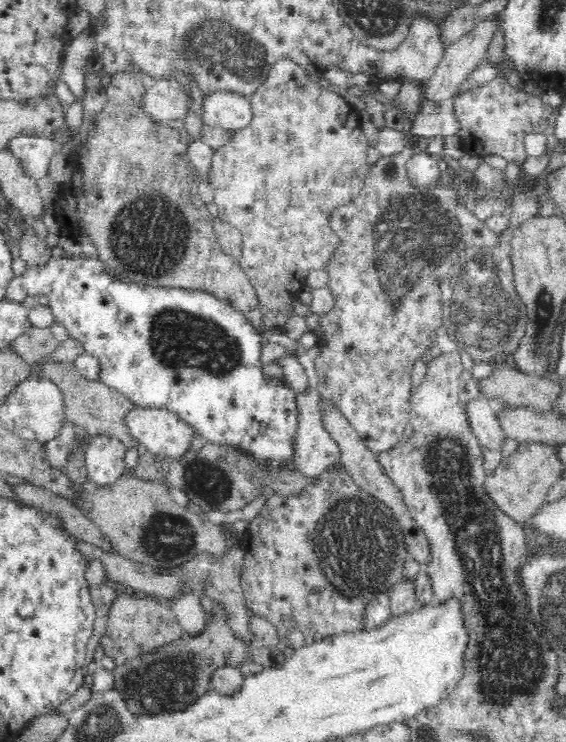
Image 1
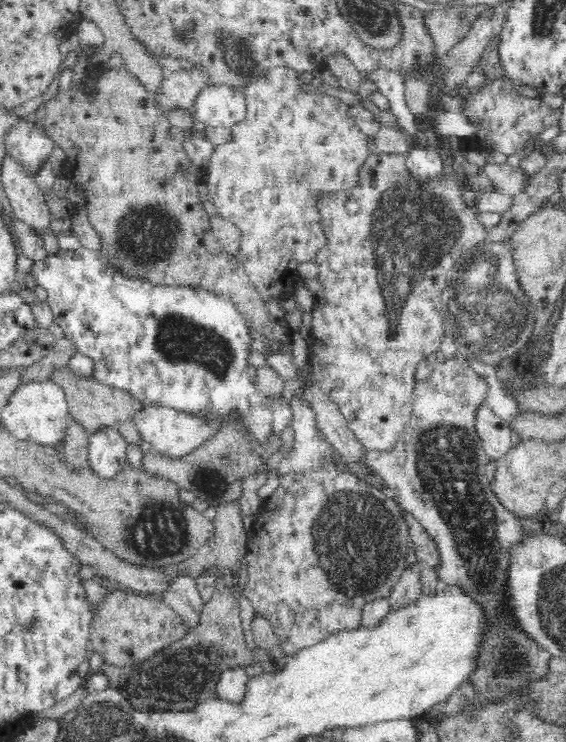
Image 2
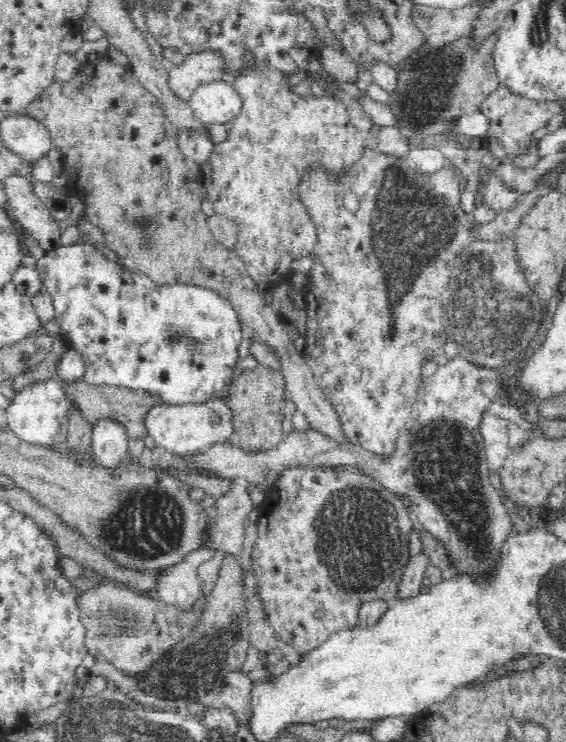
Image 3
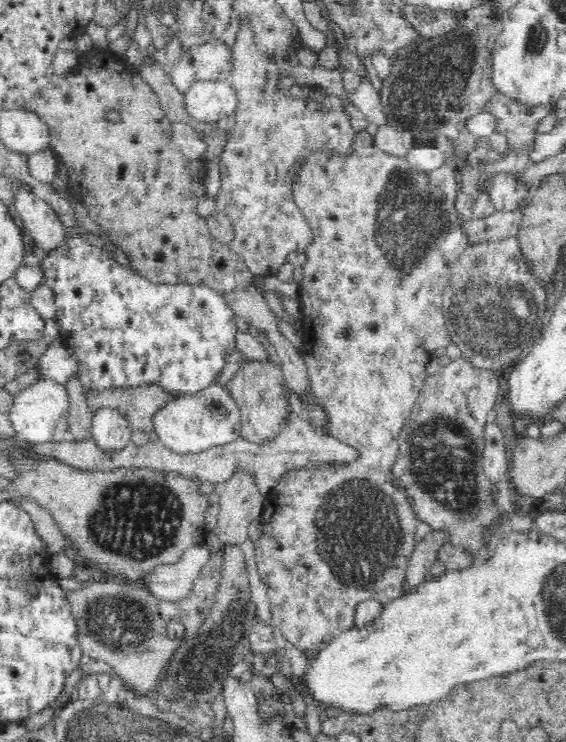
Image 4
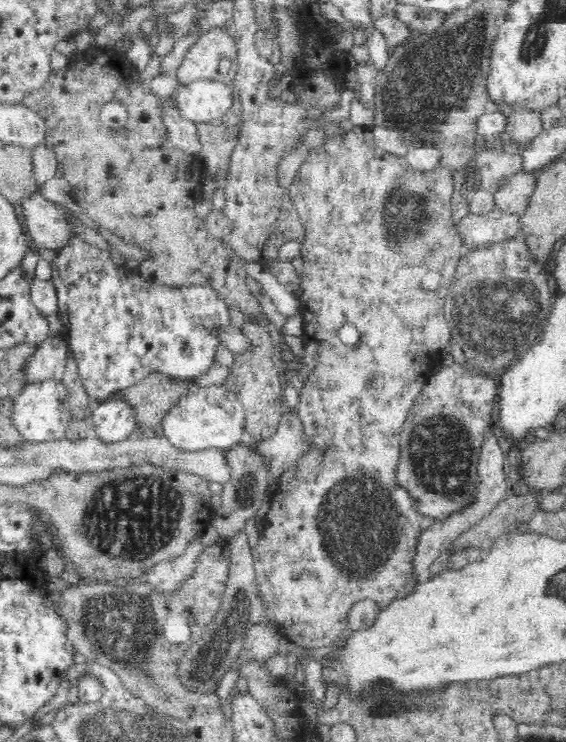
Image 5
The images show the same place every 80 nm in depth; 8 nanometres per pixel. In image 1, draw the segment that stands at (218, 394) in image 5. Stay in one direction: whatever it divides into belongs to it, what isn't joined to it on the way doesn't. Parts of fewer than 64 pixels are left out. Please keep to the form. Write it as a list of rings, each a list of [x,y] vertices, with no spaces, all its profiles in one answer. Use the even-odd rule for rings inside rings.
[[[135,406],[126,414],[124,423],[128,424],[130,433],[135,440],[143,444],[149,452],[164,460],[178,459],[179,456],[186,455],[188,448],[192,446],[192,440],[196,438],[196,429],[182,419],[180,415],[167,408],[144,408]]]

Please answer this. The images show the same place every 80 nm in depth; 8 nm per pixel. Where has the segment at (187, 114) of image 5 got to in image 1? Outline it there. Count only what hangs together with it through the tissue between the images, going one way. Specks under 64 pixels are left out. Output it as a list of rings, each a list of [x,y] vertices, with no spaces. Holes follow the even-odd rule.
[[[217,89],[204,92],[202,102],[202,122],[208,126],[219,126],[232,132],[244,127],[252,118],[251,104],[248,96]]]

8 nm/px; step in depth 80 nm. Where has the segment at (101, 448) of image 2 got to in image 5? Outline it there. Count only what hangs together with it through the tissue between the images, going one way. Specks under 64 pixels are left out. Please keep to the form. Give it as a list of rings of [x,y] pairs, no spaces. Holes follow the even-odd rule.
[[[107,397],[95,403],[93,409],[95,433],[104,441],[124,440],[136,426],[136,407],[126,398]]]

